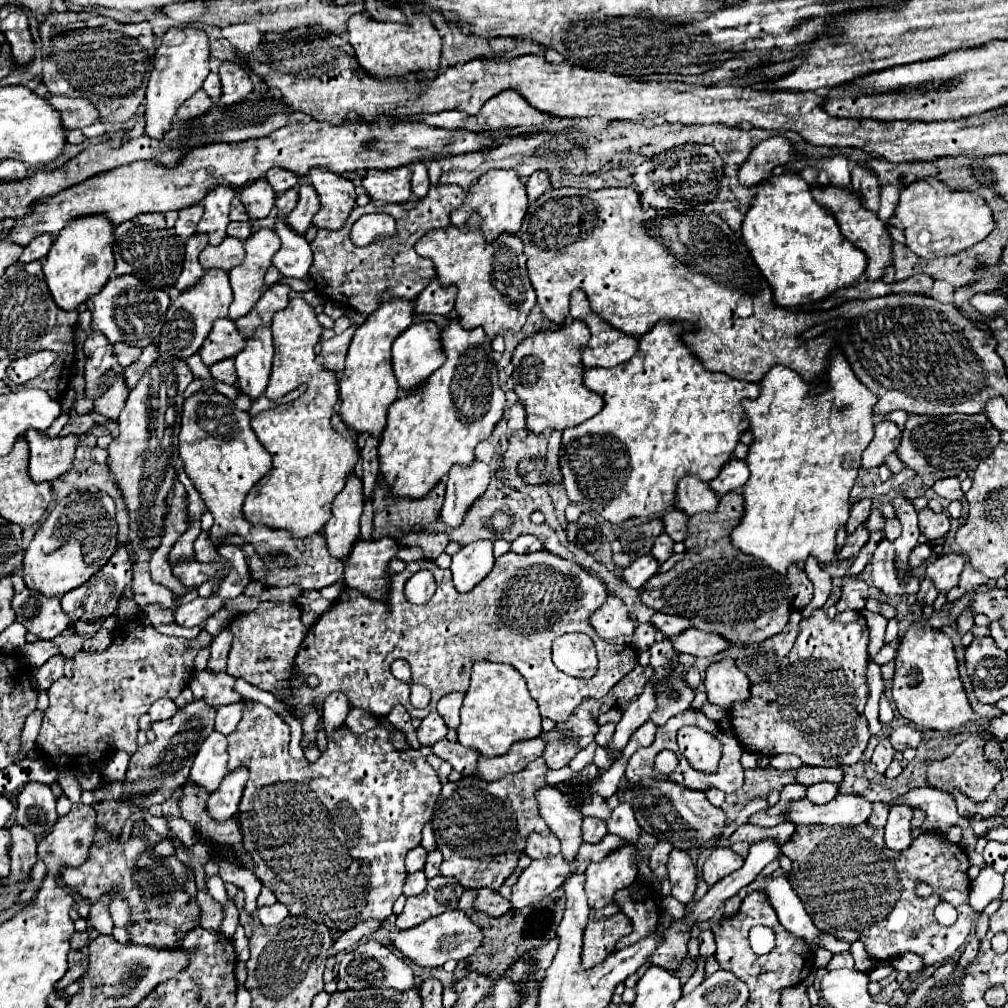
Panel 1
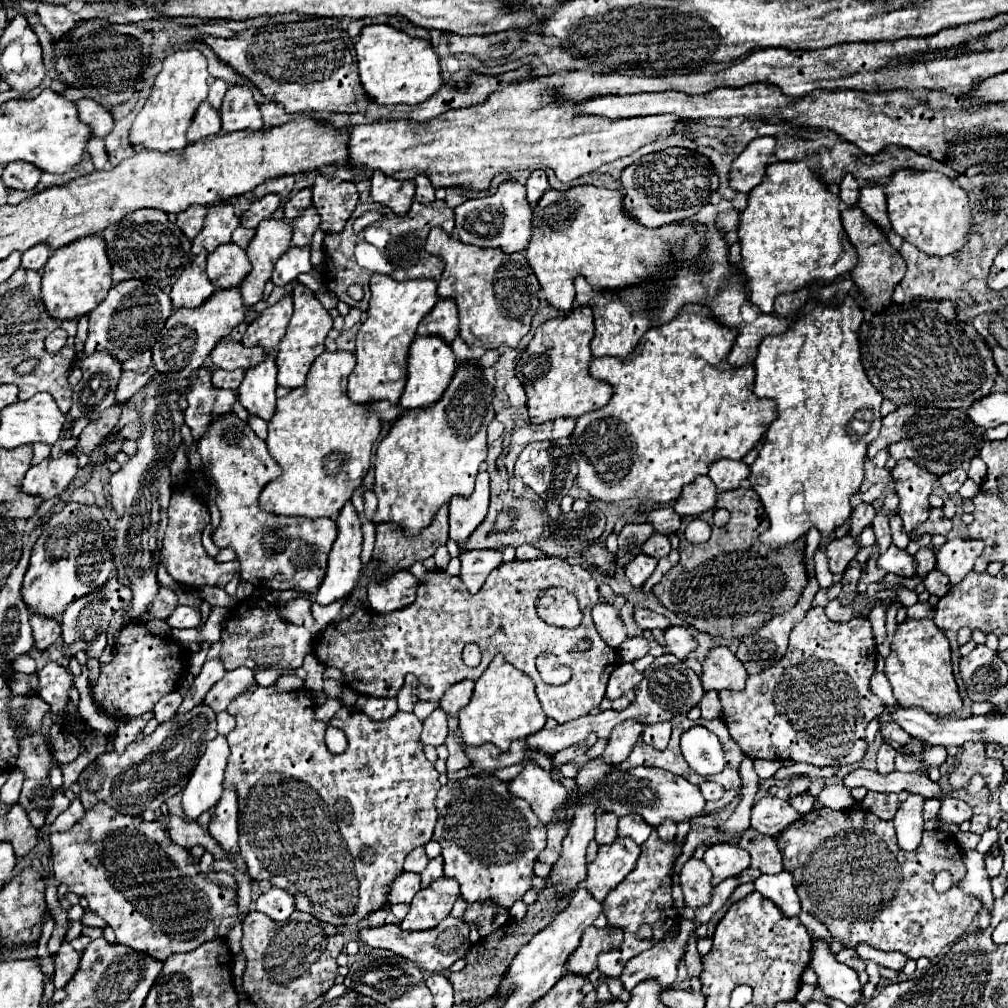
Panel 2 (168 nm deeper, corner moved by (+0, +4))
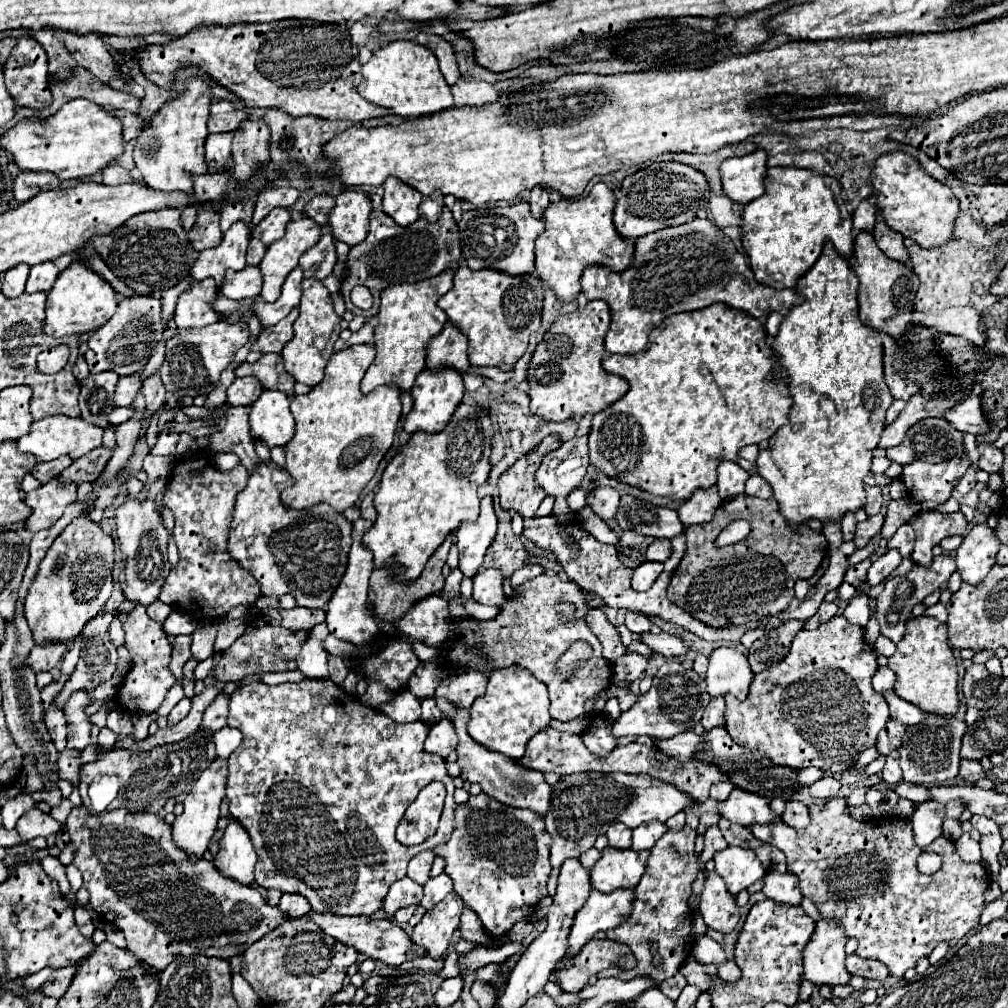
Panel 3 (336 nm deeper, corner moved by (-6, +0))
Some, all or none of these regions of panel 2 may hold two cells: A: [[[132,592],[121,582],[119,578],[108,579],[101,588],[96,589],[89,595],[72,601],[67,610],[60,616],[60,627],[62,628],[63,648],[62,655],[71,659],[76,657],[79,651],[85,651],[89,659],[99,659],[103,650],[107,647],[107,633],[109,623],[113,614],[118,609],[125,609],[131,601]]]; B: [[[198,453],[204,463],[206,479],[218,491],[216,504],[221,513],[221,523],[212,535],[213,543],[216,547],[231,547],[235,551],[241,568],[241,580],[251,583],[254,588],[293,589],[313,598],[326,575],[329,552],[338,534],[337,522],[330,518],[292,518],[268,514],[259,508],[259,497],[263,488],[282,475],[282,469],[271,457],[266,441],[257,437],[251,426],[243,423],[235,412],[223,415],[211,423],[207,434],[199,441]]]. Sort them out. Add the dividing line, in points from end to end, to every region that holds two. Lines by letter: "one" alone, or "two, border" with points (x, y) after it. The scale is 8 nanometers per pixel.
A: one
B: one

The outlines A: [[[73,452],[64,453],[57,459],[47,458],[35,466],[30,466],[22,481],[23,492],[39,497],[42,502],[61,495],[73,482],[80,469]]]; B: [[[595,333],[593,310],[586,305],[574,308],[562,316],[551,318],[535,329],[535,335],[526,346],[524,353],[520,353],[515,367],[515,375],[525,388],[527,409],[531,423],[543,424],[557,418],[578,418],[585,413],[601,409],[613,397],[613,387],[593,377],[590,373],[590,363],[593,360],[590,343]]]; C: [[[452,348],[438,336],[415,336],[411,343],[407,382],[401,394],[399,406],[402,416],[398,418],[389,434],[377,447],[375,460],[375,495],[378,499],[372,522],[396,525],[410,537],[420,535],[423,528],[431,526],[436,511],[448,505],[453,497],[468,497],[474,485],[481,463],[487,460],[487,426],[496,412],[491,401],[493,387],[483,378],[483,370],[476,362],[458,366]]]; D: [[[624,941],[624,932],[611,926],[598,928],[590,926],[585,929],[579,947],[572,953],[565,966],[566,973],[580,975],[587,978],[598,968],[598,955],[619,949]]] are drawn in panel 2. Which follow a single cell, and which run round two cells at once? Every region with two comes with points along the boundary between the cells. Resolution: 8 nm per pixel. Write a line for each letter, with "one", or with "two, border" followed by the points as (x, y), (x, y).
A: one
B: one
C: two, border (458, 366), (451, 376), (450, 383), (438, 399), (422, 408), (402, 410)
D: one

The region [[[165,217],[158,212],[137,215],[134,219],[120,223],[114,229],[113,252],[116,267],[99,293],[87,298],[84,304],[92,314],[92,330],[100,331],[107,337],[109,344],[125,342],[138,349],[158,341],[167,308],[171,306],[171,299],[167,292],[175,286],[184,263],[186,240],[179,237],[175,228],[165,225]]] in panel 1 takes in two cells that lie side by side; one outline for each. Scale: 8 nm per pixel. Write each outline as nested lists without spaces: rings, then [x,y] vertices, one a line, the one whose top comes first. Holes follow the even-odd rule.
[[[158,212],[137,215],[120,223],[114,229],[113,252],[116,267],[114,275],[135,275],[150,288],[168,292],[175,286],[184,263],[186,240],[179,237],[175,228],[165,225],[165,217]]]
[[[114,275],[99,293],[87,298],[84,305],[92,314],[92,330],[100,331],[109,344],[125,342],[143,350],[150,343],[158,341],[171,299],[167,292],[150,288],[141,279],[136,279],[135,275]]]

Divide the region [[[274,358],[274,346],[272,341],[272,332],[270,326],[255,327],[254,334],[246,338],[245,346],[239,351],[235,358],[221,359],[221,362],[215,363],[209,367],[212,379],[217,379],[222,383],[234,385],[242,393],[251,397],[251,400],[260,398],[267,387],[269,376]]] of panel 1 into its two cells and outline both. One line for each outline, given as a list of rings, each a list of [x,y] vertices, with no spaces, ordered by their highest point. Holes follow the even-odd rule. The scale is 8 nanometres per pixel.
[[[270,326],[255,327],[254,334],[246,338],[245,346],[234,358],[238,390],[251,397],[251,400],[260,398],[269,381],[273,358]]]
[[[234,358],[221,359],[221,362],[215,363],[209,367],[212,379],[217,379],[222,383],[234,385],[238,383],[238,376],[235,370]]]

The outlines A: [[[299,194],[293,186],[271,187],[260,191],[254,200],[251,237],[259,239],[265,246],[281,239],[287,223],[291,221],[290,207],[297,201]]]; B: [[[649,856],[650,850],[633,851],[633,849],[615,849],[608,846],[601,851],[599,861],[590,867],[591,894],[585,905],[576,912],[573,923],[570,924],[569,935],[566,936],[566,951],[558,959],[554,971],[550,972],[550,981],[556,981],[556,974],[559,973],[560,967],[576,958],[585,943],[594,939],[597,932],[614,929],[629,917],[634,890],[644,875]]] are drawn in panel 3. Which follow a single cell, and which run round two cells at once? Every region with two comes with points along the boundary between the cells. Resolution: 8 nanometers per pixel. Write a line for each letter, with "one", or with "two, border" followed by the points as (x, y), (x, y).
A: two, border (289, 208), (274, 206), (252, 228)
B: two, border (592, 889), (595, 888), (605, 893), (620, 888), (633, 890)

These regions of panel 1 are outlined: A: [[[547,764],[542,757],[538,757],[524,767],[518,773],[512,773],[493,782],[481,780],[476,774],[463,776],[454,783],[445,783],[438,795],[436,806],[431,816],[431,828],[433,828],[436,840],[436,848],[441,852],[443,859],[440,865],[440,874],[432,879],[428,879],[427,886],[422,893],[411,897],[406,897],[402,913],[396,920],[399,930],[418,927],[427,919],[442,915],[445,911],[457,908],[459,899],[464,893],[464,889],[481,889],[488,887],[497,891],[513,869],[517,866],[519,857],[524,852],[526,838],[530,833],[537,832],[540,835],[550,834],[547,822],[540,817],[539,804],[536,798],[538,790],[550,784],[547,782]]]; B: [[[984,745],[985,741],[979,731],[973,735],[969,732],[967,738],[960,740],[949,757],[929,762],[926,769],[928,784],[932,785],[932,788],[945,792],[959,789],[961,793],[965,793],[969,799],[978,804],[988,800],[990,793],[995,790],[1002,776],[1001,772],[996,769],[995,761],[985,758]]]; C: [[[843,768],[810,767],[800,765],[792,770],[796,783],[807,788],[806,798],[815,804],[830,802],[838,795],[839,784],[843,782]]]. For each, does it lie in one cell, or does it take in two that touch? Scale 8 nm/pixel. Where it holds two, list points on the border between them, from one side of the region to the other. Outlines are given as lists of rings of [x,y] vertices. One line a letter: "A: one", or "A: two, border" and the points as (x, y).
A: two, border (440, 874), (452, 876), (464, 888)
B: one
C: two, border (838, 784), (822, 780), (806, 787)

